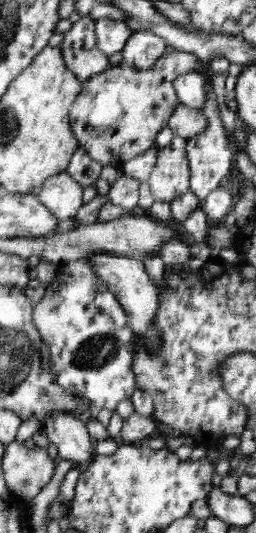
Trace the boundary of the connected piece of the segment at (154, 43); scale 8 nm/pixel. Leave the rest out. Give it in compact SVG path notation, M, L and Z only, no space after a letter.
M141 29L139 32L133 32L121 50L123 62L134 68L150 68L158 58L164 56L167 46L166 40Z

